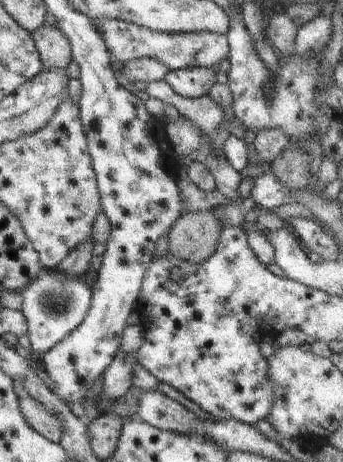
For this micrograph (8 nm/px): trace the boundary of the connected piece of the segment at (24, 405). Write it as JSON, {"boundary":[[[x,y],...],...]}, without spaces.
{"boundary":[[[28,396],[26,399],[19,399],[18,405],[20,405],[20,413],[22,413],[24,421],[34,431],[38,431],[40,435],[43,435],[52,443],[59,444],[62,441],[62,423],[60,423],[60,419],[56,419],[54,413],[50,413],[42,403],[38,403],[36,399]]]}

